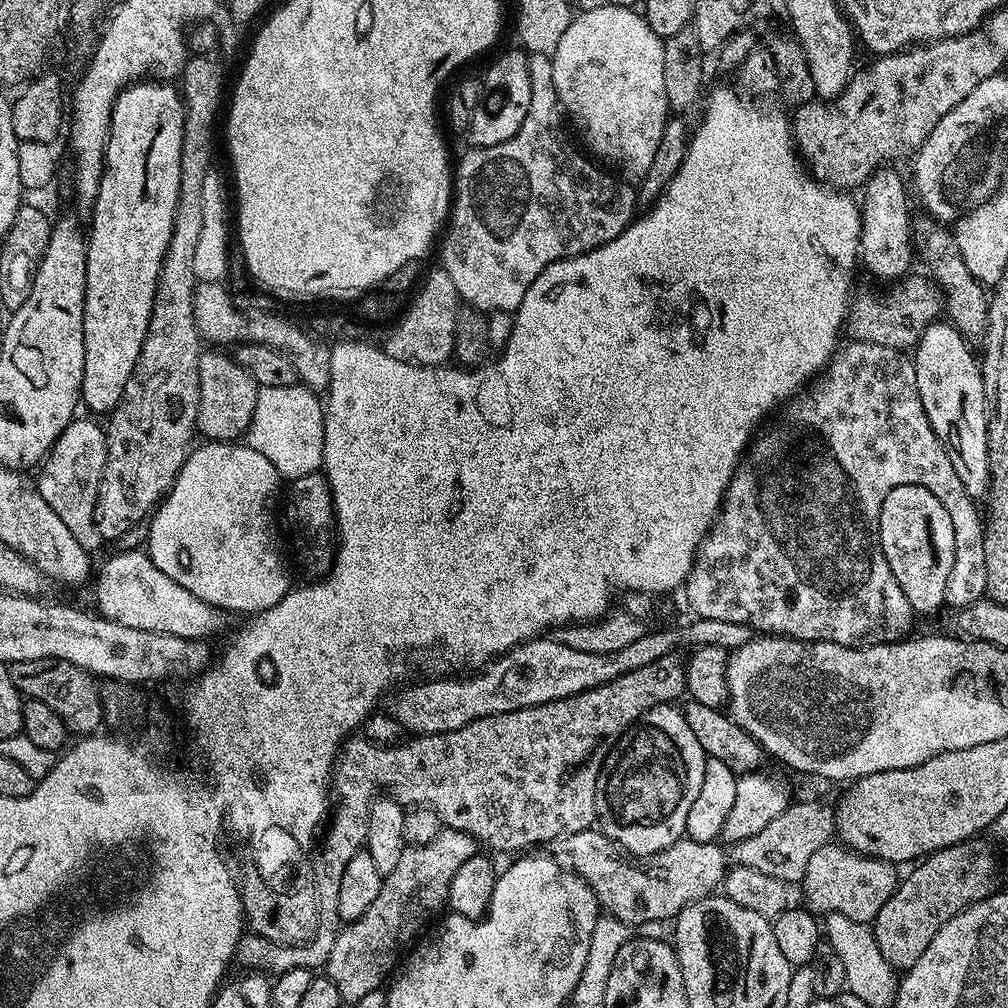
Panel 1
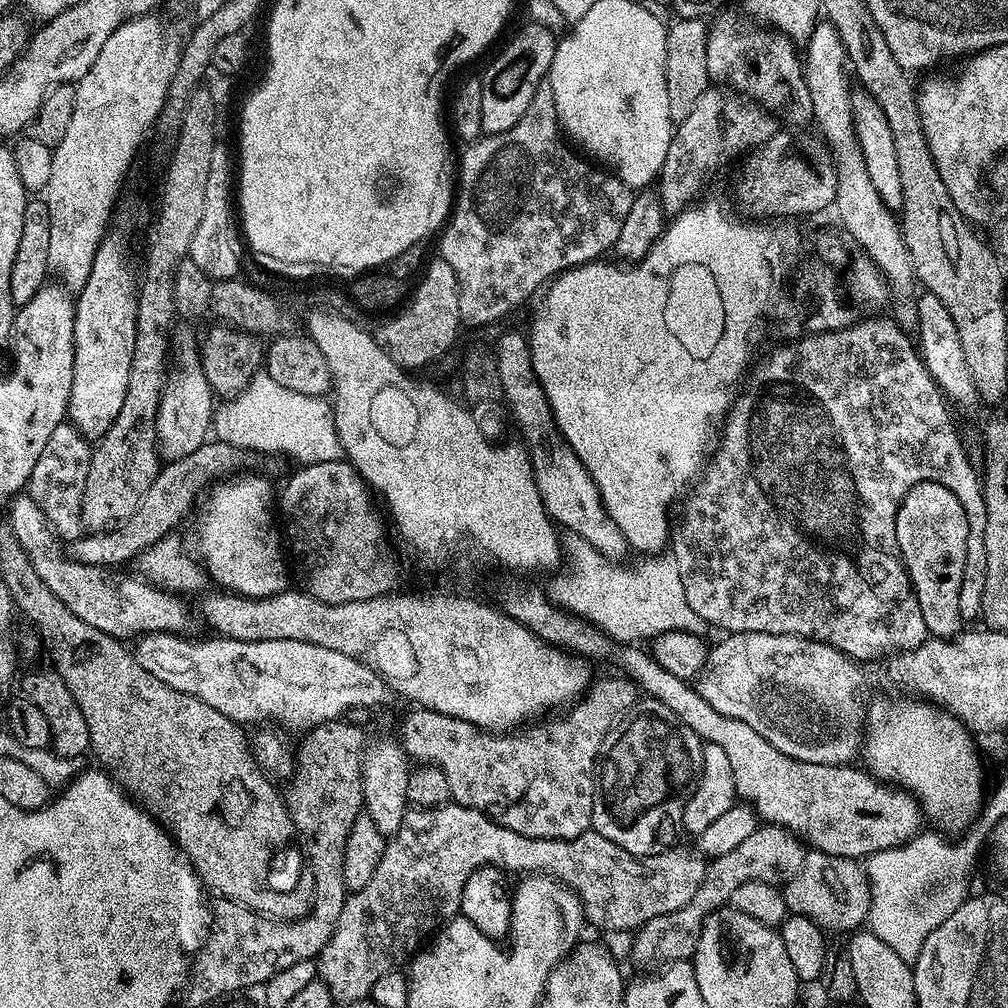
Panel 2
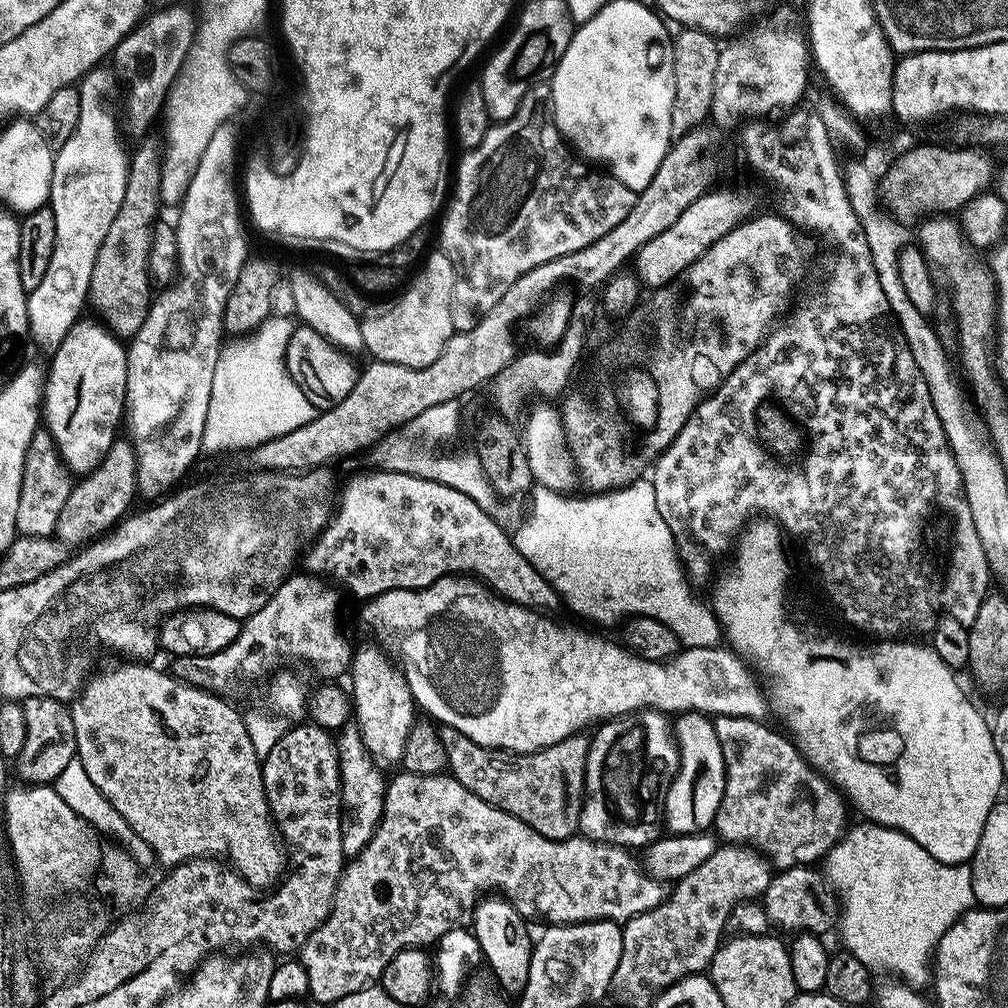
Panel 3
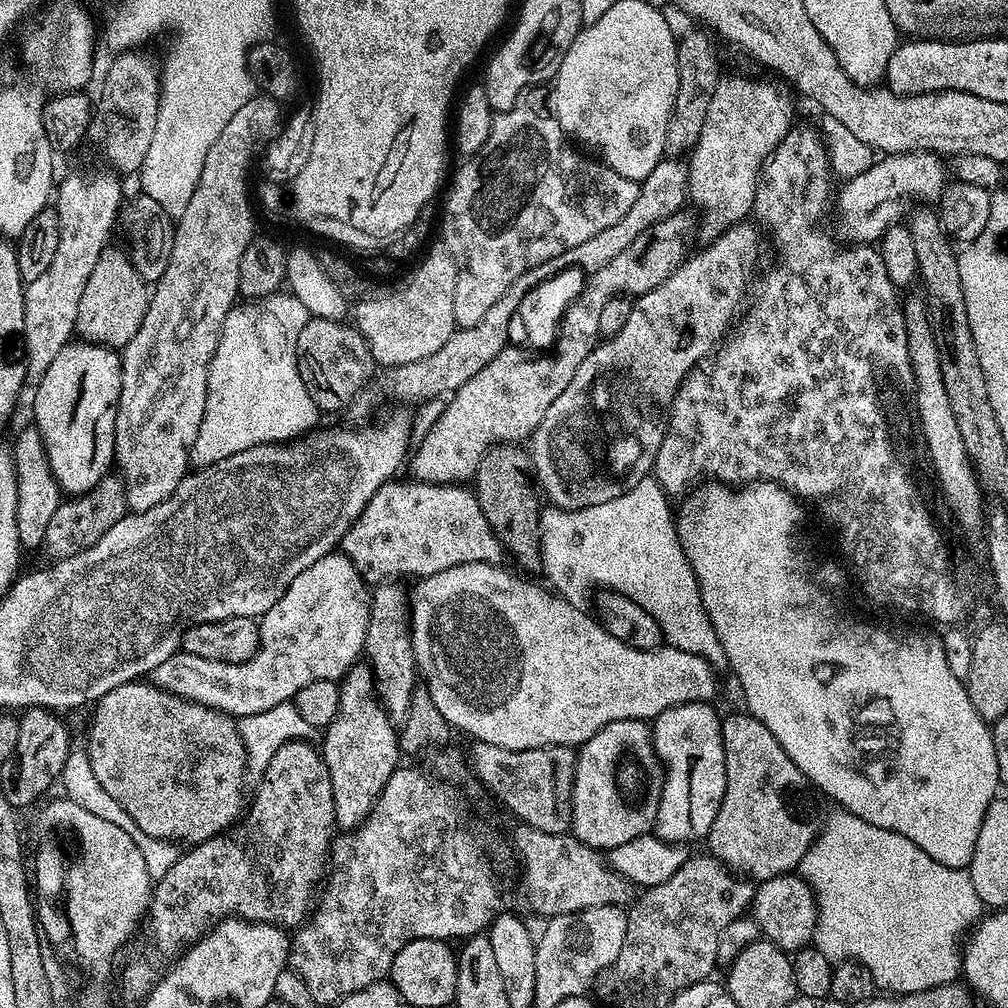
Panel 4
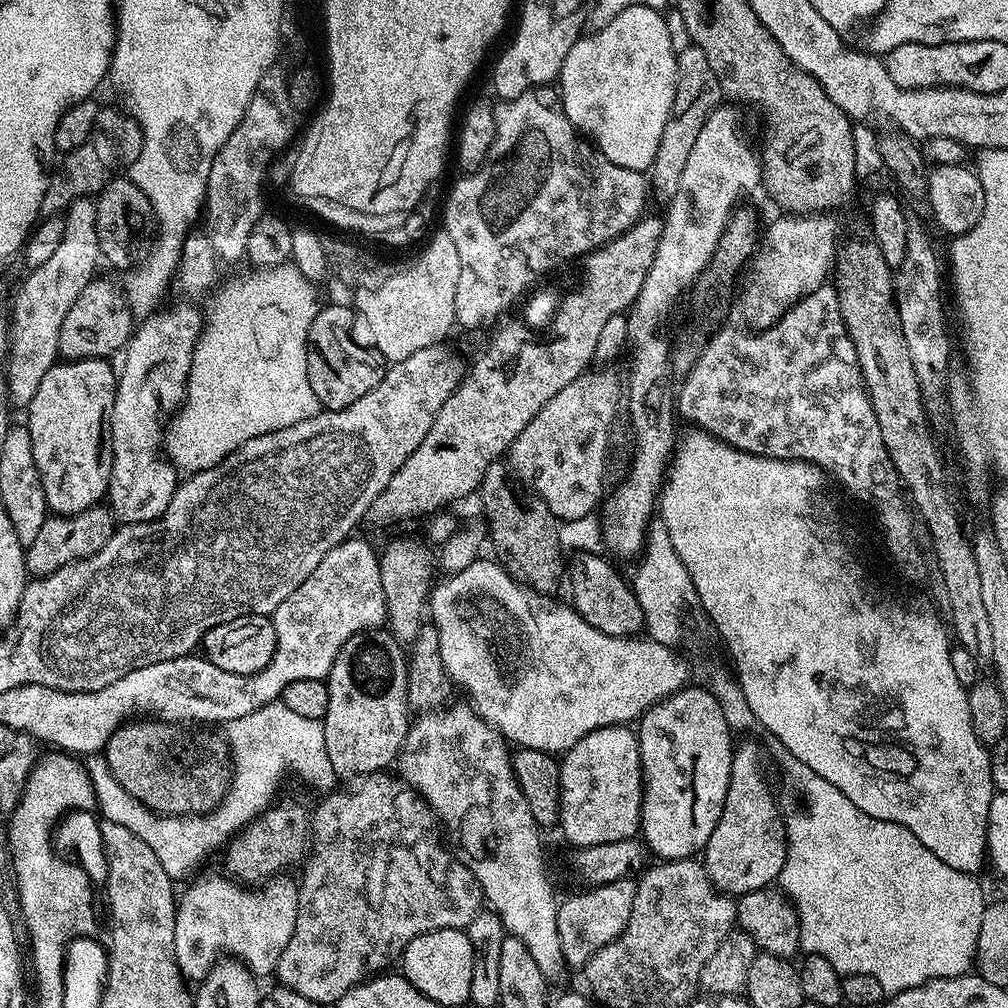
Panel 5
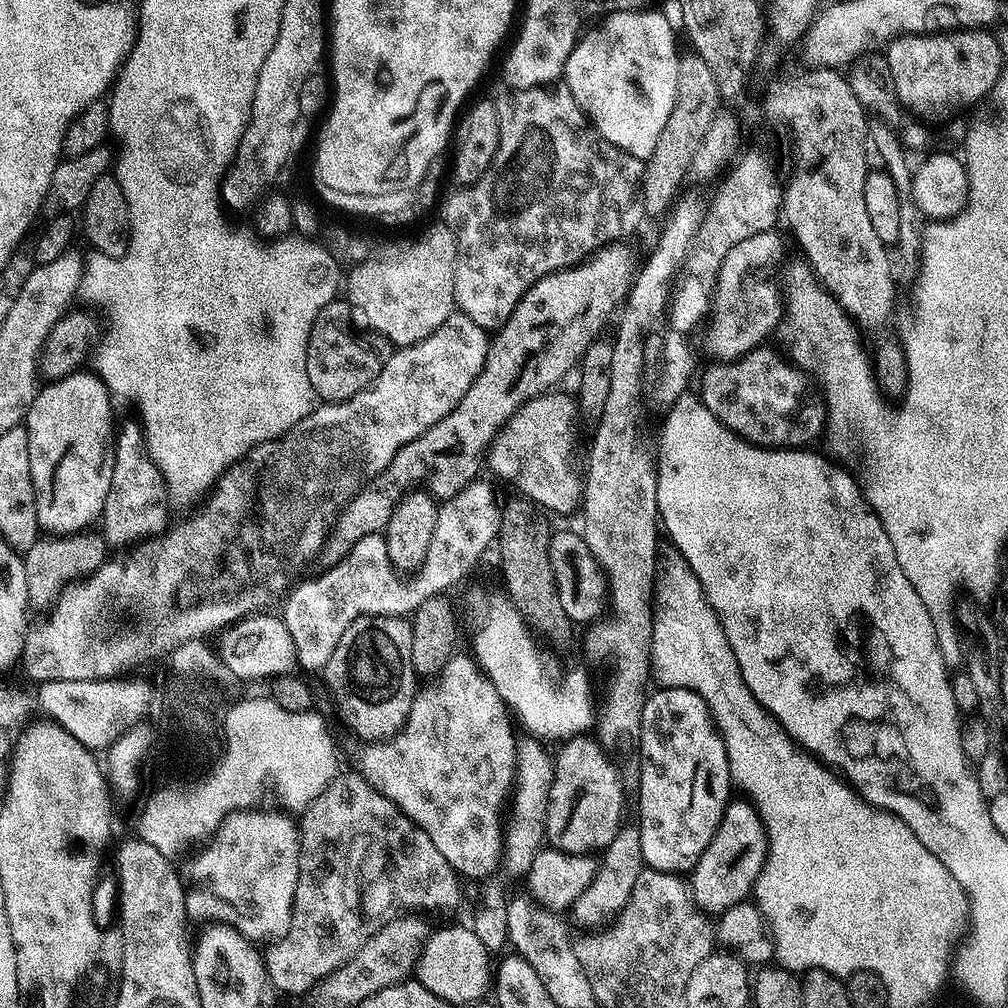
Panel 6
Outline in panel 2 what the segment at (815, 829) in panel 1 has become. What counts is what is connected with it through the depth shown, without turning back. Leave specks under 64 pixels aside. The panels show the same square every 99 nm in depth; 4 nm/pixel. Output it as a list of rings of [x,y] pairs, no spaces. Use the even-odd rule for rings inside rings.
[[[761,823],[754,830],[754,834],[750,834],[750,838],[745,838],[735,850],[730,850],[730,854],[715,857],[705,867],[702,886],[698,886],[698,894],[694,894],[694,898],[690,898],[690,902],[682,906],[682,910],[650,918],[650,922],[635,929],[631,937],[630,960],[641,964],[644,970],[674,964],[677,960],[691,961],[696,953],[698,938],[702,934],[706,918],[710,913],[725,907],[730,894],[734,894],[734,890],[738,890],[742,882],[766,882],[777,886],[788,884],[790,878],[794,878],[794,874],[802,870],[805,851],[804,841],[793,832],[787,832],[777,824]]]

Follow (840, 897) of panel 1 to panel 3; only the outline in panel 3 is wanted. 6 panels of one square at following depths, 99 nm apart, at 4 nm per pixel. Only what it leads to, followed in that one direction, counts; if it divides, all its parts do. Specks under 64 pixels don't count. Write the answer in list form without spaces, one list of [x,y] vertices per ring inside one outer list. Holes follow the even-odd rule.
[[[816,866],[785,868],[773,875],[770,886],[762,897],[764,909],[773,925],[791,930],[803,930],[825,934],[832,927],[837,927],[842,908],[830,887],[825,873]]]

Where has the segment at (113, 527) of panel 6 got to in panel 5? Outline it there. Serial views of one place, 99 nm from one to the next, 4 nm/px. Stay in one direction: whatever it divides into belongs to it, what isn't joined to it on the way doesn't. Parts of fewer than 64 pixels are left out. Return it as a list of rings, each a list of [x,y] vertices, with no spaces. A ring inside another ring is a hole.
[[[188,300],[166,304],[153,311],[141,328],[139,325],[135,329],[123,353],[124,369],[119,369],[116,381],[110,433],[112,473],[106,504],[121,525],[159,520],[178,487],[177,469],[172,467],[164,450],[166,428],[163,423],[160,425],[160,404],[175,409],[186,399],[192,355],[196,339],[204,328],[204,313]]]

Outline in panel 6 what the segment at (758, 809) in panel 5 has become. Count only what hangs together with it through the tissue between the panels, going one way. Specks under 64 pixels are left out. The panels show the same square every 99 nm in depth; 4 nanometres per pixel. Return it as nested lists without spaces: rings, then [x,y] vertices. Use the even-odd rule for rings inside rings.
[[[733,799],[722,814],[722,822],[706,850],[690,873],[692,900],[706,914],[727,914],[743,905],[755,889],[756,879],[768,856],[768,836],[760,815],[747,799]]]

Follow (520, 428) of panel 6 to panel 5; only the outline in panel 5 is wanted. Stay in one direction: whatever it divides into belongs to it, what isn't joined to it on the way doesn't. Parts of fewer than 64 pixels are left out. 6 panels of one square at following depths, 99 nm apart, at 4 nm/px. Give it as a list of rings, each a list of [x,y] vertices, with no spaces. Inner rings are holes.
[[[612,370],[596,371],[600,372],[583,372],[566,390],[558,390],[506,453],[515,479],[521,485],[529,484],[560,522],[593,515],[606,496],[608,447],[612,444],[616,411],[622,408],[622,376],[608,372]],[[583,420],[588,424],[580,424]]]

